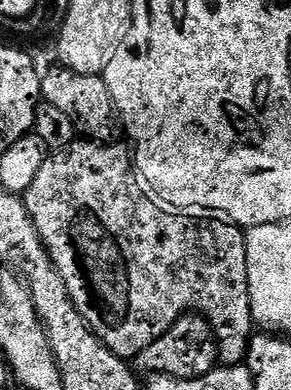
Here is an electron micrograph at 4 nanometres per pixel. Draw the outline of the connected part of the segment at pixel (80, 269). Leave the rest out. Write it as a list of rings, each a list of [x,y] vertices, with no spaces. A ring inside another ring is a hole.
[[[80,137],[77,138],[75,143],[72,143],[69,147],[63,147],[60,151],[49,154],[47,158],[44,160],[43,166],[40,167],[38,173],[35,178],[32,179],[32,182],[28,185],[28,190],[23,192],[22,198],[24,204],[26,205],[26,209],[30,213],[30,217],[34,221],[34,225],[38,229],[38,233],[42,237],[42,241],[44,242],[44,248],[50,253],[50,257],[54,261],[54,265],[58,269],[58,273],[62,277],[62,281],[66,281],[66,287],[68,292],[70,293],[70,297],[74,301],[74,305],[78,309],[80,313],[82,313],[82,317],[85,321],[88,322],[88,327],[91,329],[93,333],[98,336],[105,343],[107,347],[109,347],[119,359],[123,359],[125,361],[135,360],[137,355],[142,353],[142,349],[146,349],[150,345],[154,345],[154,341],[158,341],[158,337],[162,337],[168,332],[175,323],[179,321],[184,315],[195,312],[197,309],[199,314],[203,315],[205,319],[208,320],[208,324],[212,327],[212,332],[216,334],[216,343],[220,346],[220,358],[219,362],[221,364],[227,365],[229,367],[239,367],[241,364],[245,362],[248,358],[248,346],[252,344],[252,336],[254,334],[254,324],[252,321],[252,306],[250,305],[250,285],[248,284],[248,273],[247,273],[247,263],[246,263],[246,241],[244,240],[245,232],[241,230],[241,228],[237,227],[235,223],[229,221],[224,217],[196,217],[200,219],[191,219],[191,214],[188,213],[173,213],[169,208],[161,205],[149,192],[146,190],[138,172],[136,169],[136,165],[134,162],[134,155],[127,151],[124,147],[119,147],[116,143],[100,143],[104,141],[93,141],[88,137]]]

